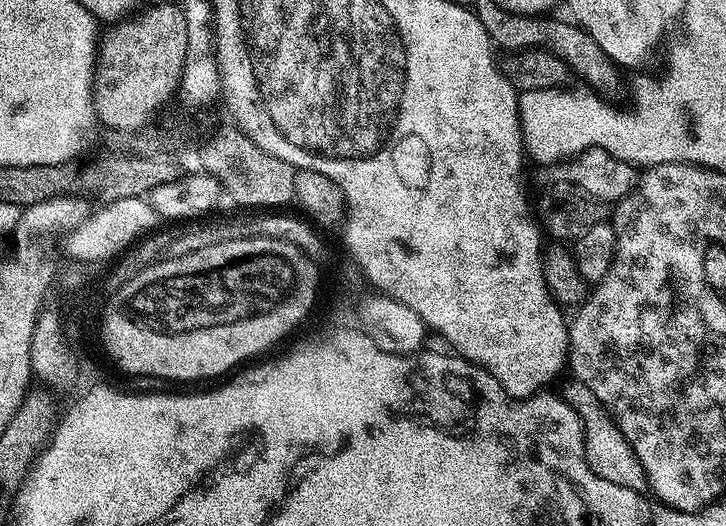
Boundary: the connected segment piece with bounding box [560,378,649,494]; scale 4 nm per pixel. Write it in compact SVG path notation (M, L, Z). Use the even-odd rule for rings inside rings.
M575 378L569 379L569 381L560 389L560 395L574 412L578 413L584 424L584 453L590 470L598 475L598 478L613 482L616 486L633 489L641 494L647 493L649 487L645 471L642 469L642 464L638 462L633 448L626 442L621 428L613 422L612 416L598 401L598 396L594 394L594 390L591 390L590 386Z

